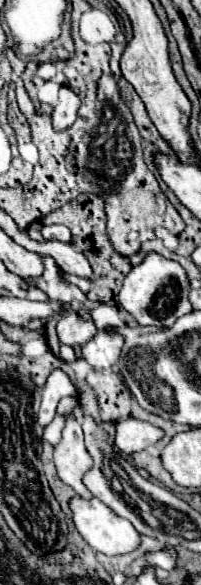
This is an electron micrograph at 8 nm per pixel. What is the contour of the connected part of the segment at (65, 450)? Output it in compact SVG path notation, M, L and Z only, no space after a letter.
M67 416L67 426L63 428L63 438L55 446L57 476L67 486L71 486L77 496L89 500L89 498L93 498L93 494L85 488L83 476L85 476L85 472L91 470L91 466L93 466L93 460L89 458L89 452L85 448L81 424L75 418Z

